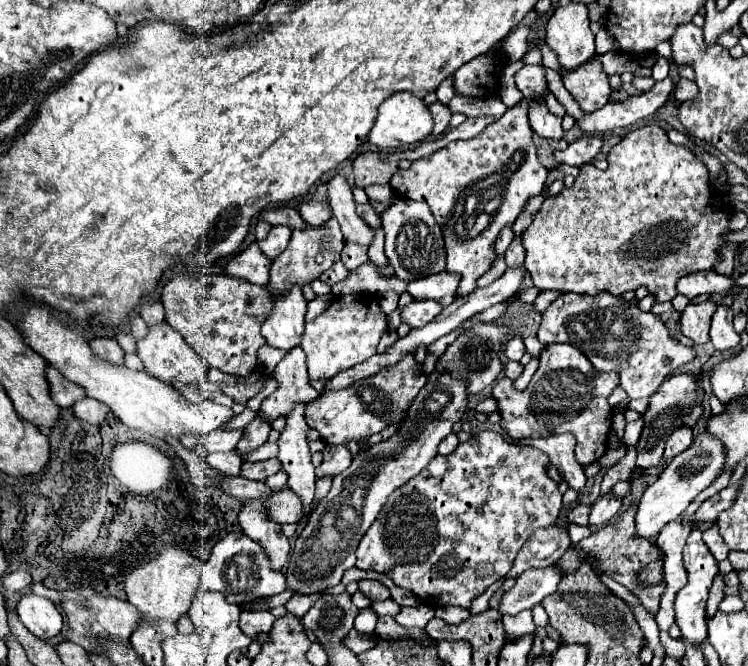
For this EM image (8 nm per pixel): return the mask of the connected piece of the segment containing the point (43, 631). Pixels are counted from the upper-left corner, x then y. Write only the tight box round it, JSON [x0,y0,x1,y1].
[16,593,62,639]

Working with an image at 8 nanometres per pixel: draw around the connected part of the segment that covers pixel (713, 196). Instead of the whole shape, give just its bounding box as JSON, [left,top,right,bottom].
[522,125,730,301]

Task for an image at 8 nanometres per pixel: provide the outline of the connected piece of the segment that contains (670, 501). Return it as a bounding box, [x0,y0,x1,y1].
[636,431,726,539]

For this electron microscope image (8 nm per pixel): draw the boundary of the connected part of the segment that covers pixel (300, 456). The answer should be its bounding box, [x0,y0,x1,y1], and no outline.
[278,405,316,515]

